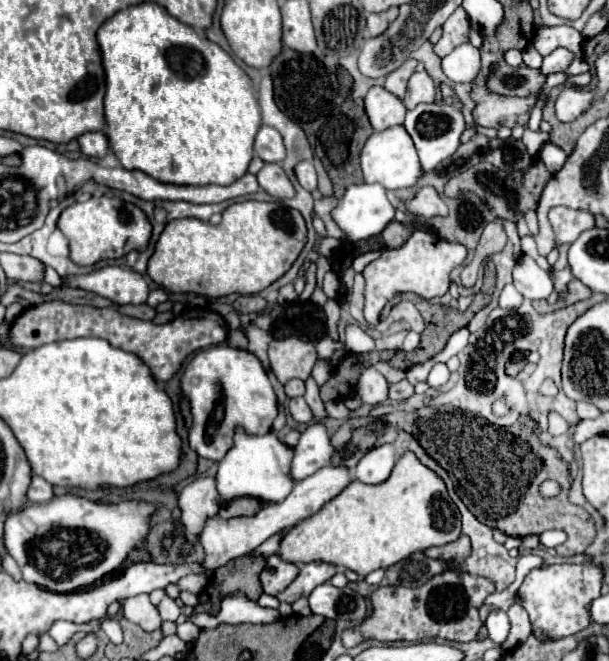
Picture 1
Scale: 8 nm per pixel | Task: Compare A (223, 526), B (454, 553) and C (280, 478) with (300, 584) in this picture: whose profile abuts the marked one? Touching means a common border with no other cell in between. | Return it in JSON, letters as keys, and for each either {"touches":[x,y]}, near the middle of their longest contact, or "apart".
{"A":"apart","B":"apart","C":"apart"}

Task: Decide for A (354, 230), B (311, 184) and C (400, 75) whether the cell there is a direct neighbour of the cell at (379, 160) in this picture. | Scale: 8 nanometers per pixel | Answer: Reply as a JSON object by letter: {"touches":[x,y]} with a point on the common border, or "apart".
{"A":{"touches":[377,183]},"B":"apart","C":"apart"}

